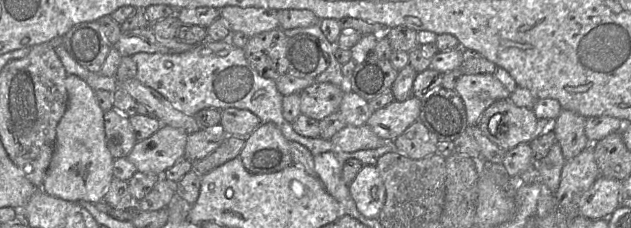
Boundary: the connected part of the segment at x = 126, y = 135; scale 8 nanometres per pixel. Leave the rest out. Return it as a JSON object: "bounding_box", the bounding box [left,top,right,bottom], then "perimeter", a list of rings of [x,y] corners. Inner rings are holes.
{"bounding_box":[104,109,137,158],"perimeter":[[[110,109],[104,112],[104,126],[106,144],[113,158],[127,157],[137,142],[129,117]]]}

